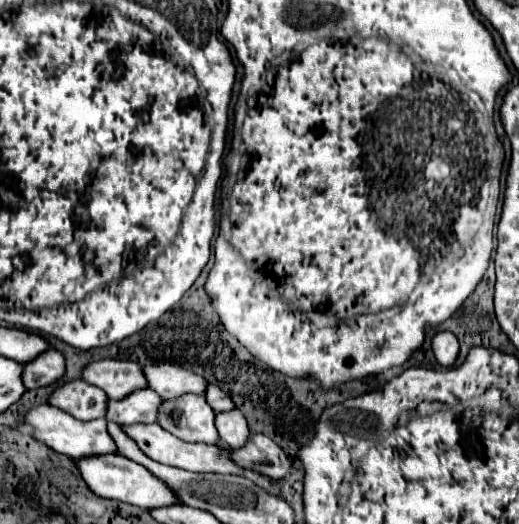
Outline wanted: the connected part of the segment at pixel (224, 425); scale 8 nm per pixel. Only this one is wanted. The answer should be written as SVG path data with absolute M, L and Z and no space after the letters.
M238 409L216 413L216 429L218 429L220 439L234 449L242 447L246 443L246 439L250 437L246 419Z

